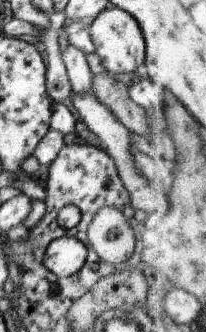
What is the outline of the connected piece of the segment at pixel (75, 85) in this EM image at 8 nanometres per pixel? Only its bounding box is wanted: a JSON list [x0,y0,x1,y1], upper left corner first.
[61,44,93,96]

